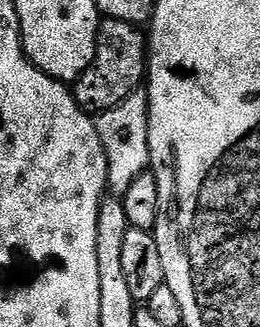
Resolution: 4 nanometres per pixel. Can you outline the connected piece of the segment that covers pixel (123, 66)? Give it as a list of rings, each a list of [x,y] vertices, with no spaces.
[[[108,17],[99,21],[96,56],[92,56],[92,64],[72,84],[76,104],[87,114],[104,113],[143,85],[148,69],[148,38],[138,30],[141,29],[133,22]]]

